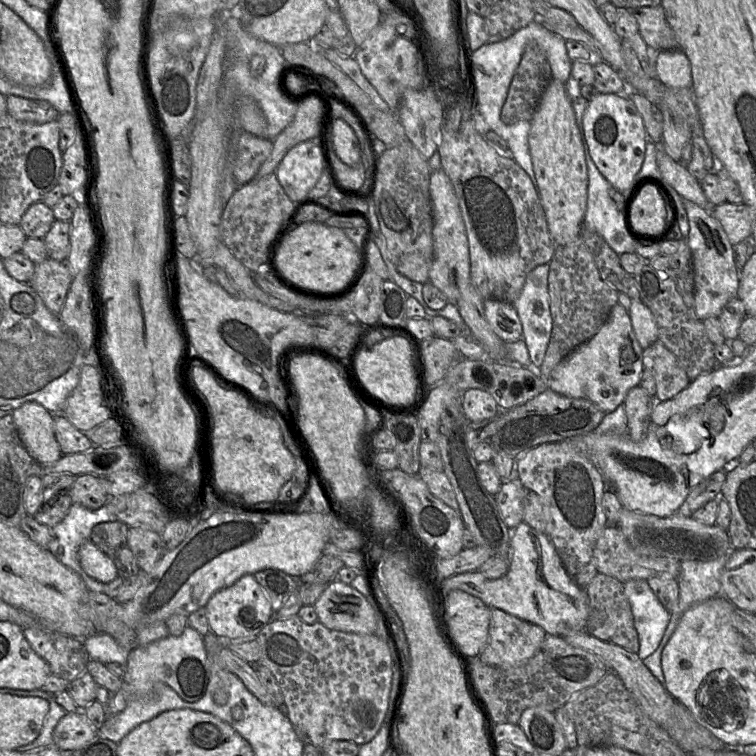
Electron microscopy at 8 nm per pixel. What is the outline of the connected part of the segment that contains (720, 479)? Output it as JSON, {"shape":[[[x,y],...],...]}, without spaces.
{"shape":[[[730,468],[725,471],[717,471],[697,484],[690,491],[678,512],[684,516],[692,516],[697,509],[707,502],[718,500]]]}

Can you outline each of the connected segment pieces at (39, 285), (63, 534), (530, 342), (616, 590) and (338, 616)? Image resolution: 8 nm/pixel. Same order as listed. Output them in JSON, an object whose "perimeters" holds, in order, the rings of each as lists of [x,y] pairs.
{"perimeters":[[[[47,258],[35,265],[29,285],[37,292],[45,306],[56,316],[60,315],[72,281],[66,262]]],[[[72,503],[65,518],[50,527],[52,538],[47,549],[66,567],[81,576],[89,591],[104,593],[102,583],[85,573],[81,567],[78,551],[84,541],[90,539],[92,528],[103,522],[117,521],[106,505],[97,510],[89,510]]],[[[549,264],[535,267],[528,275],[513,306],[520,317],[531,366],[539,367],[550,341],[553,320],[548,292]]],[[[598,573],[588,584],[585,591],[589,598],[590,609],[594,609],[592,627],[585,630],[600,640],[637,653],[639,638],[634,627],[631,607],[624,592],[624,583],[613,576]]],[[[332,581],[314,607],[318,622],[328,629],[361,635],[375,634],[375,609],[361,592],[348,584]]]]}

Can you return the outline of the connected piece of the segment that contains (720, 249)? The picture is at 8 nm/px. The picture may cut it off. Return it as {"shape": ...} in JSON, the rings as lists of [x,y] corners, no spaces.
{"shape":[[[672,187],[670,190],[677,204],[681,204],[685,209],[689,222],[689,233],[686,239],[692,253],[695,313],[701,320],[710,317],[718,318],[724,308],[737,298],[740,270],[735,261],[734,245],[710,211],[688,199],[682,199]]]}

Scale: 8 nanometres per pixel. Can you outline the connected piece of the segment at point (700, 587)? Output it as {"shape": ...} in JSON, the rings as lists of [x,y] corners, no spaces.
{"shape":[[[733,547],[725,554],[719,558],[716,558],[711,561],[686,561],[682,562],[680,566],[680,574],[677,578],[677,582],[679,584],[679,602],[676,605],[675,610],[671,610],[671,617],[669,624],[666,628],[666,631],[663,635],[663,638],[656,649],[651,655],[643,659],[643,663],[645,666],[651,671],[651,673],[663,683],[663,672],[661,667],[661,654],[662,651],[669,641],[671,635],[673,634],[681,615],[694,604],[703,602],[711,597],[721,595],[721,574],[723,568],[728,561],[731,553],[736,550]]]}

